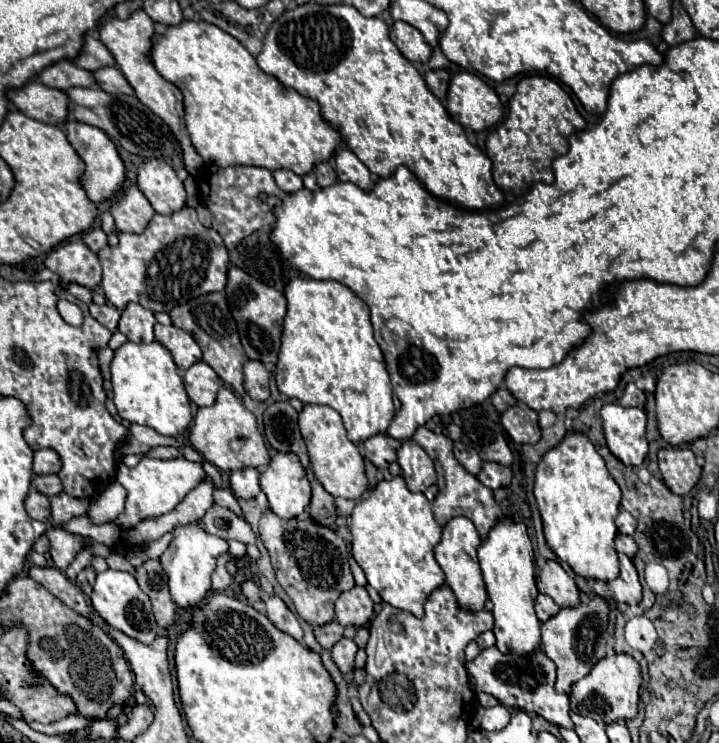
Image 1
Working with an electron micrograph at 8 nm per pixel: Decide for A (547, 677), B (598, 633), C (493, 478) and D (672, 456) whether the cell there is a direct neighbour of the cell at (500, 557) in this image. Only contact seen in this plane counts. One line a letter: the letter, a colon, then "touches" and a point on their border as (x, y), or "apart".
A: touches (515, 652)
B: touches (540, 634)
C: apart
D: apart

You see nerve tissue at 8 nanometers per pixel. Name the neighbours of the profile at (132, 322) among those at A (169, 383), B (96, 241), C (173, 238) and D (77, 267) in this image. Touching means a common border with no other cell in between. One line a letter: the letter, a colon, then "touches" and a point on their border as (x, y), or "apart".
A: touches (140, 342)
B: apart
C: touches (140, 304)
D: apart

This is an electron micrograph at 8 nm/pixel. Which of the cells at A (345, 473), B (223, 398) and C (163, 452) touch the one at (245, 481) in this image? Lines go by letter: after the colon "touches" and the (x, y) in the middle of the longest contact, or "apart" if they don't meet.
A: apart
B: touches (243, 467)
C: apart

